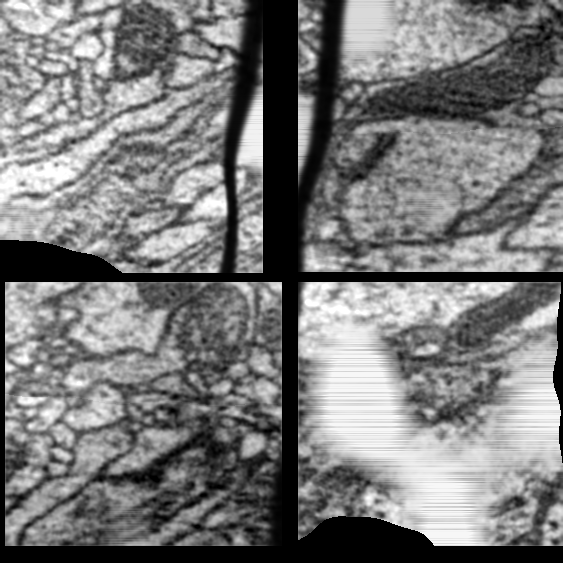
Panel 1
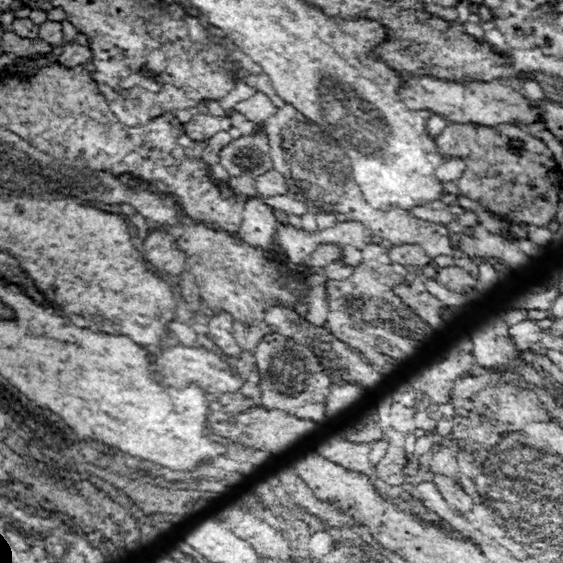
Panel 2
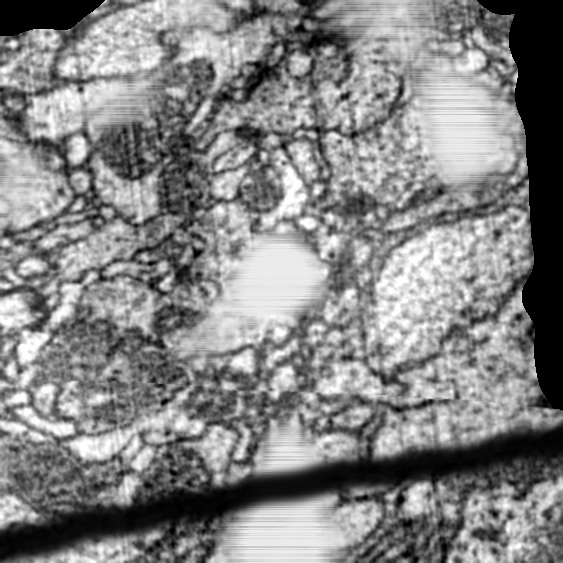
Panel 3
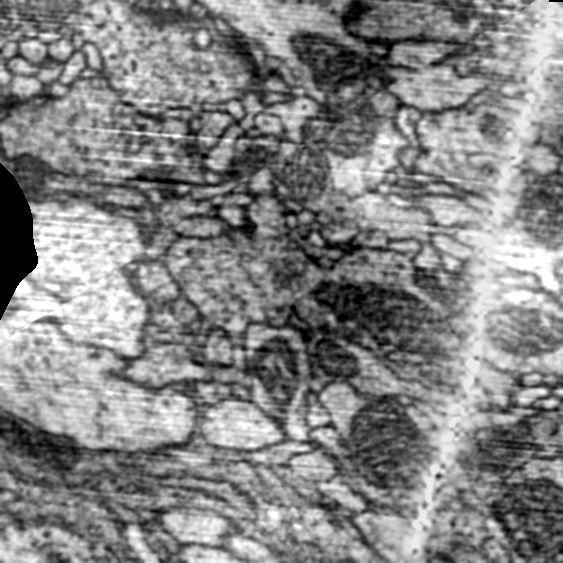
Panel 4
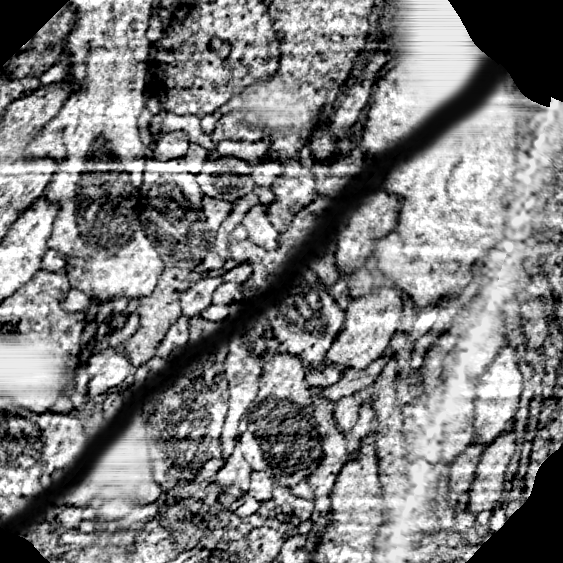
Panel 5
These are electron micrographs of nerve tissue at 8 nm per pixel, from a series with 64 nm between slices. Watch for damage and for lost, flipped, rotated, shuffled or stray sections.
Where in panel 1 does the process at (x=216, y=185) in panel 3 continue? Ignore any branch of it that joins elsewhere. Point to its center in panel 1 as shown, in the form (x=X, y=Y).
(x=428, y=30)

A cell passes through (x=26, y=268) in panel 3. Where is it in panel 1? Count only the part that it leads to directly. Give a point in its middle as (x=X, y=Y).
(x=50, y=414)

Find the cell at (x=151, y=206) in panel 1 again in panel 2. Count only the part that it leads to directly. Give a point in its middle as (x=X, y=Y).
(x=270, y=543)

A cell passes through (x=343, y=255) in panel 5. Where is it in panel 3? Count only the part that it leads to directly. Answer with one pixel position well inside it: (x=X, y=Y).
(x=350, y=381)

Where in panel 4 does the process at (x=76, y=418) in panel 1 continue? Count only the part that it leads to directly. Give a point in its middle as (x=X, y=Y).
(x=428, y=259)

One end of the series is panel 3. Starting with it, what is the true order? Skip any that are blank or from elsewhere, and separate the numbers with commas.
3, 4, 5, 2, 1

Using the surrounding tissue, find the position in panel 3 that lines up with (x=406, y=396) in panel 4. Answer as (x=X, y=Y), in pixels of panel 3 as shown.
(x=148, y=437)

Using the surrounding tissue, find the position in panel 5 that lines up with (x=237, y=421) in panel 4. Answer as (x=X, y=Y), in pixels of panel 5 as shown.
(x=374, y=317)

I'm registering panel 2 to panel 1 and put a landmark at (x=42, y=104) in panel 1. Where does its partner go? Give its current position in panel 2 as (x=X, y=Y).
(x=441, y=478)

